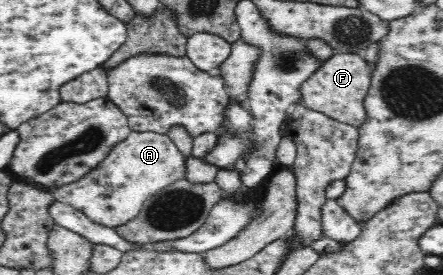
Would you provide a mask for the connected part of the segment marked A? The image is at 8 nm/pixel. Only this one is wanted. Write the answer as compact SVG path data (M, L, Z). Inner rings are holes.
M131 131L124 141L111 147L110 153L75 182L51 189L57 201L71 205L94 223L117 228L132 221L144 202L159 190L184 177L186 156L168 134Z

